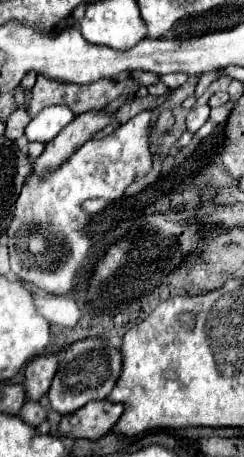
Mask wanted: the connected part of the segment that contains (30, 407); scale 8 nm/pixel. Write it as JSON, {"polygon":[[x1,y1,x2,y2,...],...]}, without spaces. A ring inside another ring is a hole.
{"polygon":[[26,401,18,415,20,415,20,419,22,419,24,423,28,423,28,425,36,427,36,425,40,425,40,423,46,419,46,409,44,409,44,407,40,407,38,403]]}

